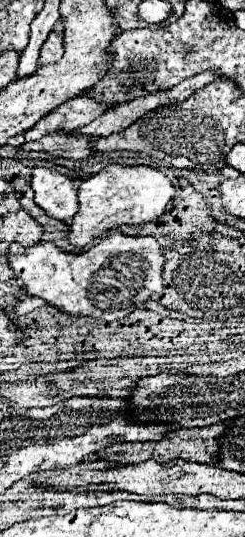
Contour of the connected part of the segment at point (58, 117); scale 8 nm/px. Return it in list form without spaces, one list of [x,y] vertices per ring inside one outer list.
[[[80,94],[64,104],[60,104],[58,108],[54,108],[50,114],[46,114],[34,128],[30,128],[24,138],[26,140],[38,140],[44,134],[62,130],[62,132],[76,132],[78,128],[90,124],[92,120],[96,120],[98,116],[102,116],[102,112],[106,112],[110,106],[98,102],[92,96]]]

